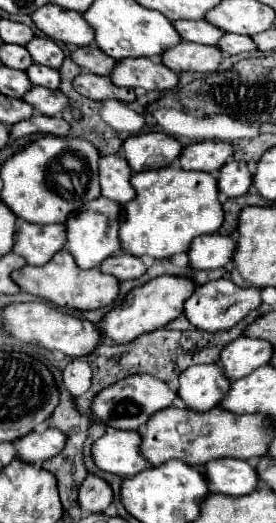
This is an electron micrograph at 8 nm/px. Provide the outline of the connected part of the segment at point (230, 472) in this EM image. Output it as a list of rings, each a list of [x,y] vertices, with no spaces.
[[[214,459],[204,465],[202,473],[206,477],[210,493],[240,497],[252,493],[258,485],[254,467],[242,459]]]

